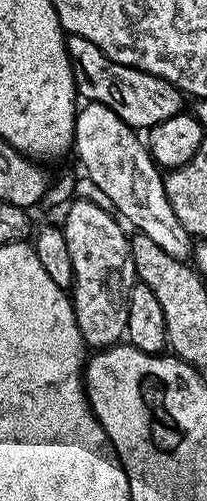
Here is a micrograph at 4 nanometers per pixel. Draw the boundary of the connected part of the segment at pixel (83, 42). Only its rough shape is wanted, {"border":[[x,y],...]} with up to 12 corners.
{"border":[[67,43],[77,94],[147,131],[185,112],[174,83]]}

